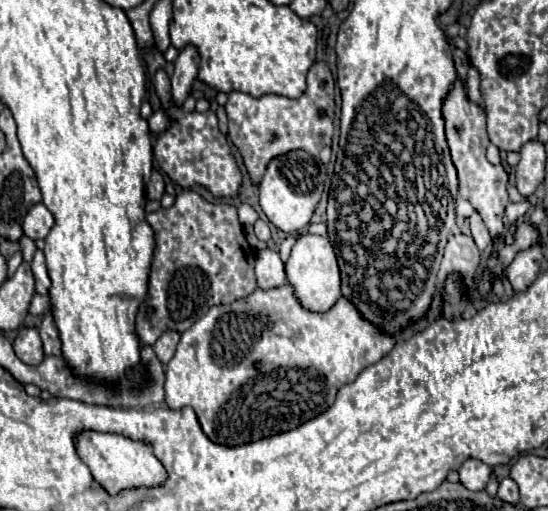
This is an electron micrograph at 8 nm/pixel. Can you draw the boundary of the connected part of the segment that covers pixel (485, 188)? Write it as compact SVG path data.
M460 78L452 84L452 90L444 98L442 106L444 114L444 132L446 132L446 142L450 148L452 162L458 170L458 192L464 200L468 200L476 212L482 216L486 222L486 228L490 230L492 236L500 236L504 232L504 210L508 206L508 172L504 170L502 164L494 166L486 158L486 148L490 144L486 136L486 108L478 106L468 98L468 86Z

